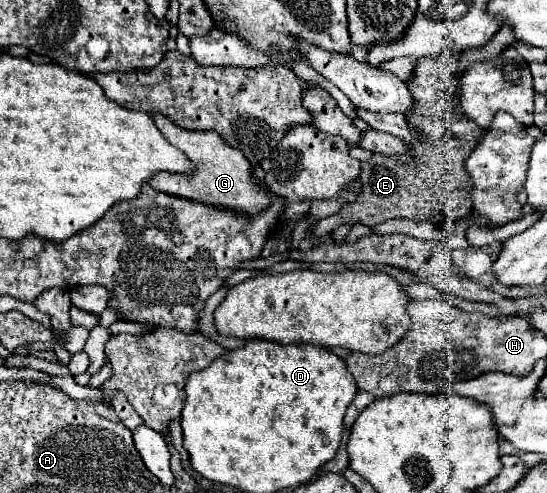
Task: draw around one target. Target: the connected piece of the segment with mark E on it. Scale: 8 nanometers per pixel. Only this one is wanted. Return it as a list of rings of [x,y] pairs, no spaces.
[[[446,51],[440,57],[442,59],[420,59],[414,67],[412,79],[406,83],[414,97],[412,113],[406,113],[406,121],[408,125],[416,125],[416,129],[420,129],[420,133],[424,133],[424,137],[430,139],[430,145],[408,145],[412,149],[410,163],[396,161],[394,157],[372,155],[368,163],[362,163],[362,195],[358,197],[358,201],[354,201],[352,205],[344,207],[340,213],[328,219],[320,219],[312,231],[314,237],[324,237],[328,231],[334,231],[338,225],[346,221],[376,225],[388,219],[404,217],[412,221],[430,221],[438,227],[450,227],[452,223],[472,213],[472,183],[464,163],[472,153],[476,141],[464,141],[452,135],[448,129],[446,115],[446,109],[452,103],[448,91],[458,81],[460,55],[454,51]]]

